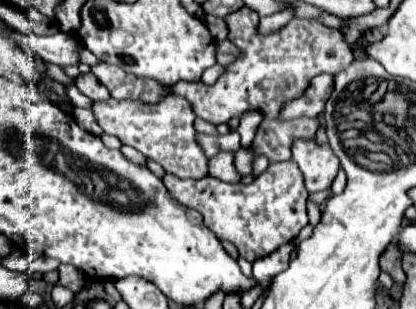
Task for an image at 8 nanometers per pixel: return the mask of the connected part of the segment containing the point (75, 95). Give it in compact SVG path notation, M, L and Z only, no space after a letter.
M67 85L66 92L73 107L91 109L92 100L84 96L75 85Z

